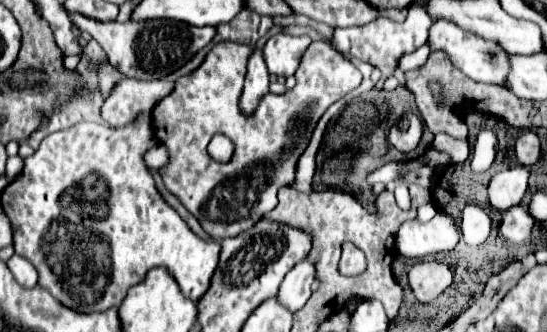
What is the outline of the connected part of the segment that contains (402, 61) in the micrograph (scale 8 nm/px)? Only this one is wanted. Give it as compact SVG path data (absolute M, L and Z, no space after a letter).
M423 44L417 52L401 56L401 58L399 58L399 68L401 68L403 72L407 72L407 70L415 70L415 68L421 68L421 66L427 62L427 58L429 58L429 46Z

